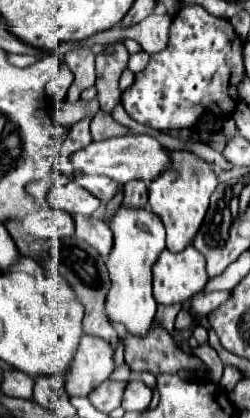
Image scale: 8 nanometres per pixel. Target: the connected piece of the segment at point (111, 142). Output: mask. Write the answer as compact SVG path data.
M127 134L117 138L107 138L99 142L91 142L89 146L73 152L69 156L73 168L85 176L97 174L97 176L109 176L115 182L129 182L129 180L145 180L151 182L161 174L161 170L169 168L169 156L165 154L165 148L159 144L157 138L149 134Z

